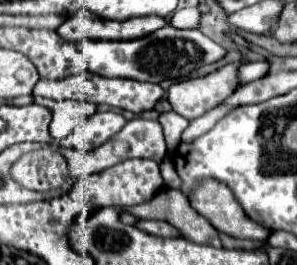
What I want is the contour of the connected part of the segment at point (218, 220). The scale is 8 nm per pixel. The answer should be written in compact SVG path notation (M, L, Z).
M206 180L190 195L190 204L196 212L208 218L220 232L236 238L250 238L264 242L270 234L266 228L252 222L230 190L216 180Z

